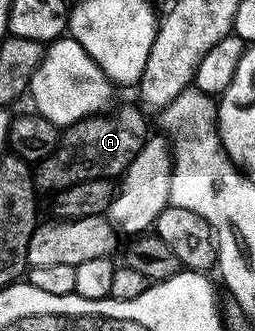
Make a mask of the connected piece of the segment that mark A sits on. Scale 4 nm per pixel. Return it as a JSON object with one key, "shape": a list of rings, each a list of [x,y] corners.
{"shape":[[[139,107],[118,108],[111,114],[87,116],[63,129],[55,150],[35,165],[37,189],[44,191],[45,188],[45,193],[51,194],[87,180],[123,176],[130,162],[134,162],[144,143],[150,139],[150,131],[148,132],[148,124],[144,121],[145,113]]]}

